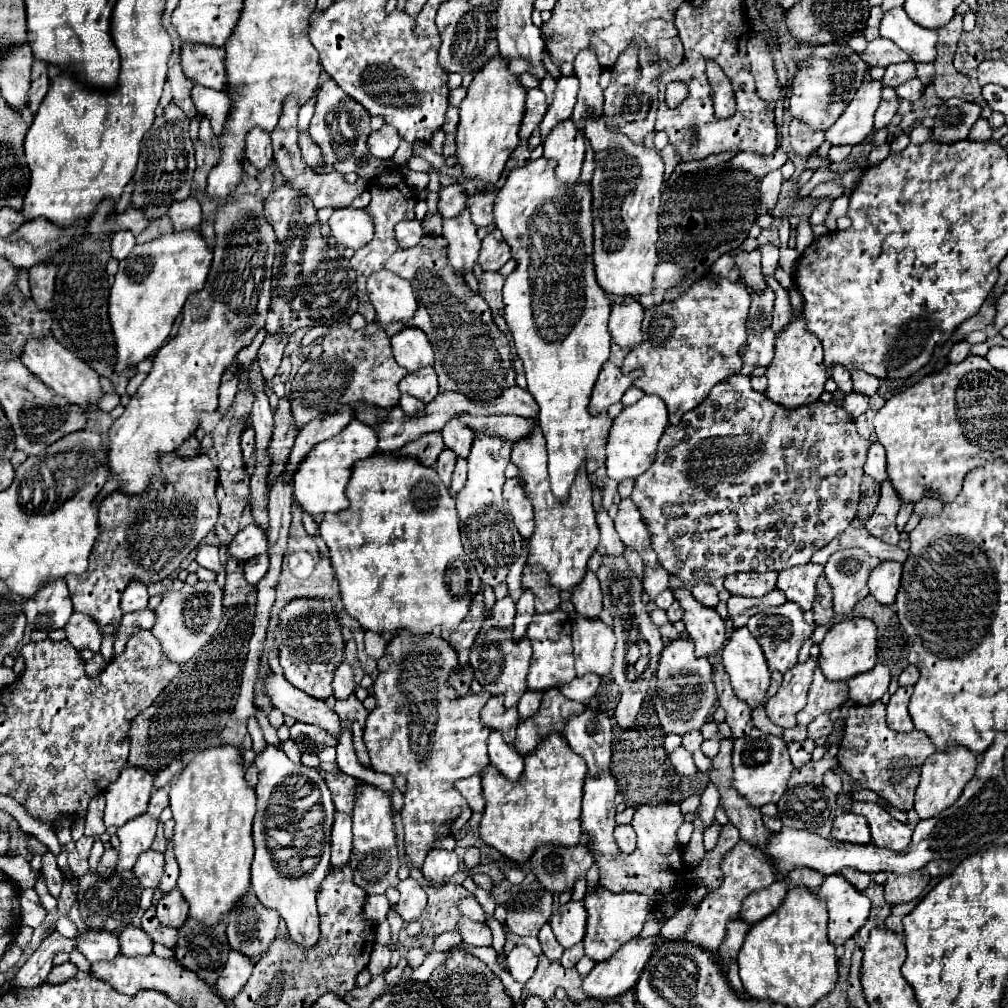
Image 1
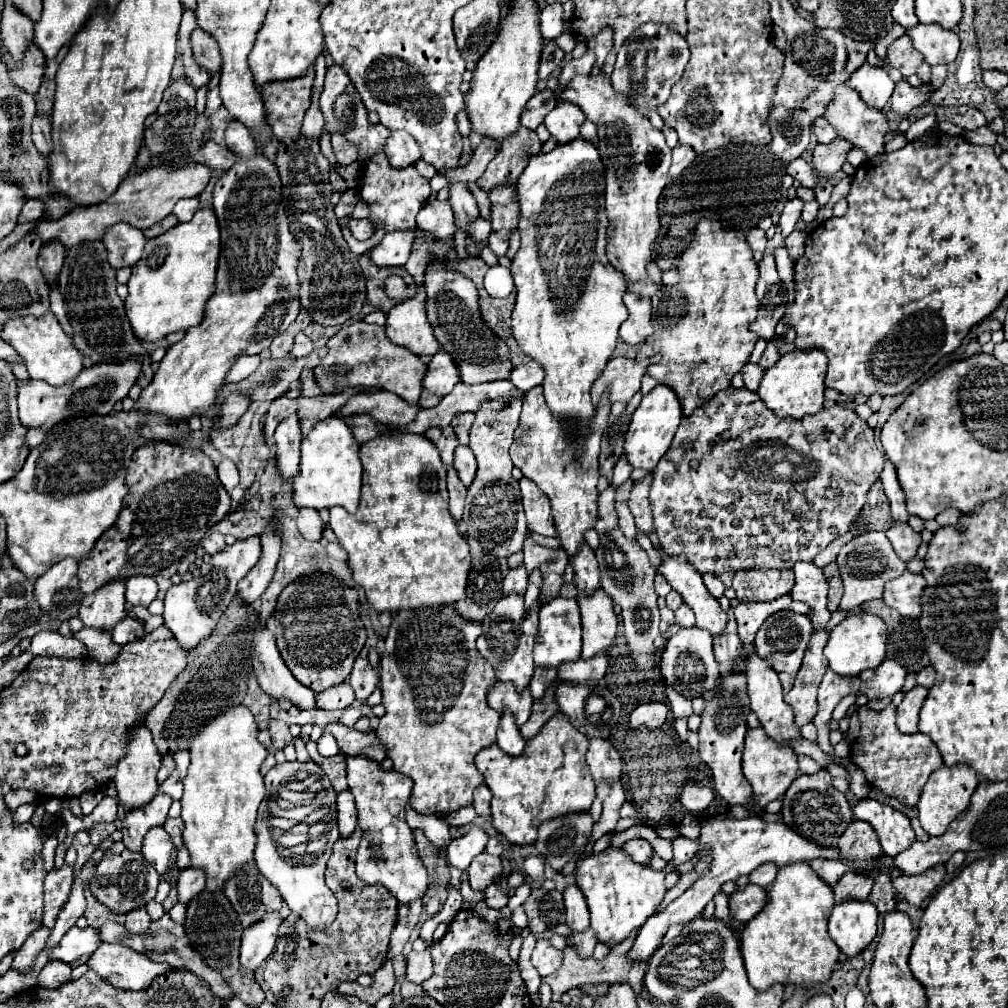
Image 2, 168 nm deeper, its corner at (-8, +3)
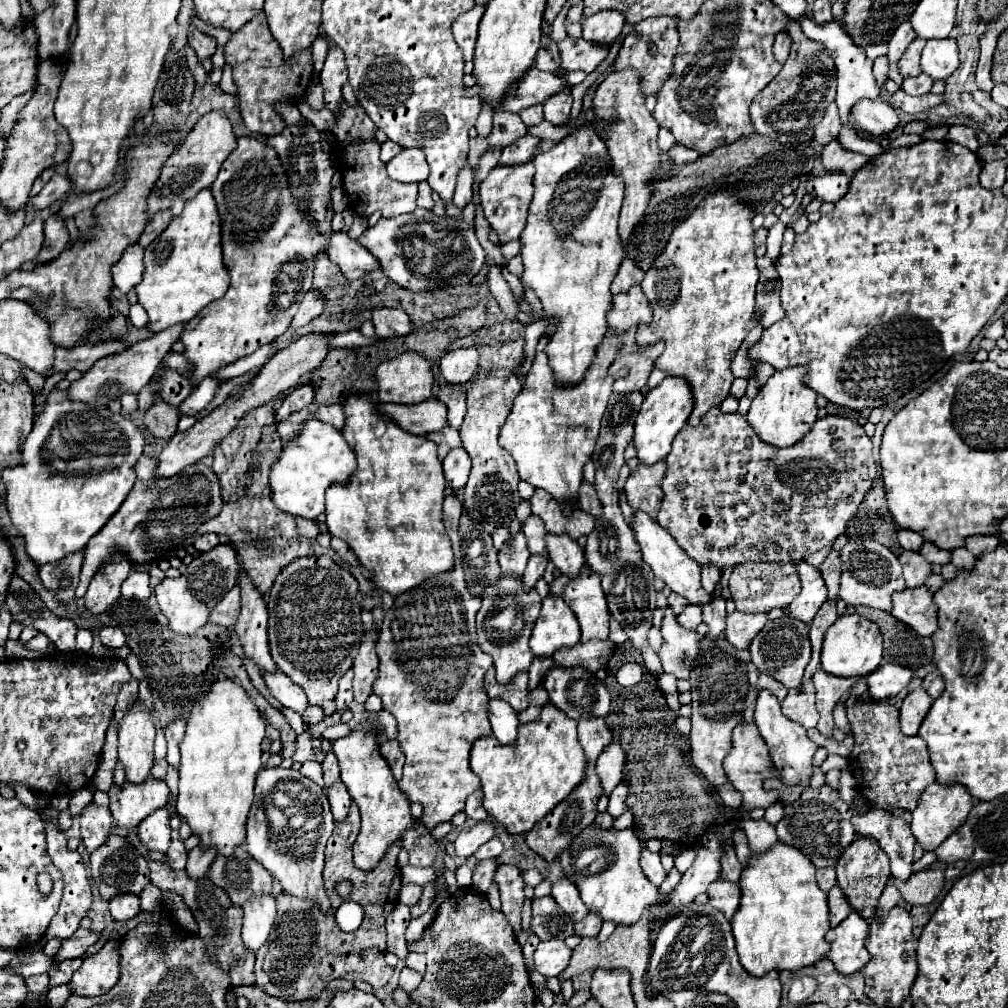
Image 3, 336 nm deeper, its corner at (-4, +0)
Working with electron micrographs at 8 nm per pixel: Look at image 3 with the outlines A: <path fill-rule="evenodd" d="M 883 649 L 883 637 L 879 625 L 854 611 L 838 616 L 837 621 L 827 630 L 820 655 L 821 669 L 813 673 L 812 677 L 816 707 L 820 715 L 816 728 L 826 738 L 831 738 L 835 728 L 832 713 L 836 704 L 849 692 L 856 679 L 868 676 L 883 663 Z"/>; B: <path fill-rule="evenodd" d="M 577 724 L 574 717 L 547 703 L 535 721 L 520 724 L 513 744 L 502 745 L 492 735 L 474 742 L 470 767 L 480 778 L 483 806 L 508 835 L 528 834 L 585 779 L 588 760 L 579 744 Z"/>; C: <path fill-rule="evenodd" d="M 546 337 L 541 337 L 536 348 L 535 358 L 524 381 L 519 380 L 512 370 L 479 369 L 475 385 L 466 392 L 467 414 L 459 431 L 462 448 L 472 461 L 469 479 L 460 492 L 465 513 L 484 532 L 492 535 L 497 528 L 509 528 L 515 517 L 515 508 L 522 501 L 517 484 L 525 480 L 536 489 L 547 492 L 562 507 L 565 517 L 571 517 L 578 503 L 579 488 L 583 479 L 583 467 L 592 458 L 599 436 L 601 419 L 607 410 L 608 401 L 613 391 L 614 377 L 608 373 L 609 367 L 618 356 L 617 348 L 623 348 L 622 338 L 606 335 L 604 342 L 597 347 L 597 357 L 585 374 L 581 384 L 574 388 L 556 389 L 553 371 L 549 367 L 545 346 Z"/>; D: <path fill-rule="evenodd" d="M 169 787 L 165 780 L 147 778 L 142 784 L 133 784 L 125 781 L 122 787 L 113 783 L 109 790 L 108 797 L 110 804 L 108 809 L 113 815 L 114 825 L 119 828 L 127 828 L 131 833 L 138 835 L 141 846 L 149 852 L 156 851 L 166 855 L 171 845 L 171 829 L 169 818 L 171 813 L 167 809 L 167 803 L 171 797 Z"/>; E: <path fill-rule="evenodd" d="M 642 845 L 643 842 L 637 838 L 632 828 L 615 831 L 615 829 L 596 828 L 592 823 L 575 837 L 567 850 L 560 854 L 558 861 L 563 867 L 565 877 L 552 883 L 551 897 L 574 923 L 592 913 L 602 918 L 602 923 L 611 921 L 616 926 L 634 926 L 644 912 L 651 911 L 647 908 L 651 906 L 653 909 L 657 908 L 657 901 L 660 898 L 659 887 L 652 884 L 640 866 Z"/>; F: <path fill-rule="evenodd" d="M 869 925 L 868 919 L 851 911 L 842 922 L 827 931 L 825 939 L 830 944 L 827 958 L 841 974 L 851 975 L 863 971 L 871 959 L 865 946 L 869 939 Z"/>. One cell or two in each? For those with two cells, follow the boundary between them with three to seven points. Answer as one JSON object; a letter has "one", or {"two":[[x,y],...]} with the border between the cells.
{"A":{"two":[[821,669],[835,676],[848,677],[854,680]]},"B":"one","C":{"two":[[523,381],[497,436],[497,442],[512,458],[520,479]]},"D":{"two":[[166,808],[161,807],[149,813],[135,828],[134,832]]},"E":{"two":[[565,877],[578,890],[580,899],[588,912]]},"F":"one"}

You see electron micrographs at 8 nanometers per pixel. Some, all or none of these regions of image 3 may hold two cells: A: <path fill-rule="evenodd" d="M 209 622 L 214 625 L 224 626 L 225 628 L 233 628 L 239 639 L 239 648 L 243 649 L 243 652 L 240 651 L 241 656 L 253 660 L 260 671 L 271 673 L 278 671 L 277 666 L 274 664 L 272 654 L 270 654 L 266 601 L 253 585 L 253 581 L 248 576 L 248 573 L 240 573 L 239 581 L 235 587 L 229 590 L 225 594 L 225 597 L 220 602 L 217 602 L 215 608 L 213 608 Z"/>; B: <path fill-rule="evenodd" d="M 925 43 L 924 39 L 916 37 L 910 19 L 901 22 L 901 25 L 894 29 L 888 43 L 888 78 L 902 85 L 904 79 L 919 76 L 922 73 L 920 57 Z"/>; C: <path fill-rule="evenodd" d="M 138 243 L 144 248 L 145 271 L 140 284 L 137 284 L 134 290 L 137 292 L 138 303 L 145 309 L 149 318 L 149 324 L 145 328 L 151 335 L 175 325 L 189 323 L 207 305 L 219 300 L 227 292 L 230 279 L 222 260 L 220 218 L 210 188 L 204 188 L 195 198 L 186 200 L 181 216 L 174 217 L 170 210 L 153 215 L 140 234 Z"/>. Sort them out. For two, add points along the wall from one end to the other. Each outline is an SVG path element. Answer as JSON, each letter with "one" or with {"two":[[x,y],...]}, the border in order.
{"A":{"two":[[238,582],[240,588],[240,612],[233,627]]},"B":{"two":[[916,37],[905,48],[896,62],[896,68],[903,79]]},"C":{"two":[[173,216],[157,237],[144,248]]}}

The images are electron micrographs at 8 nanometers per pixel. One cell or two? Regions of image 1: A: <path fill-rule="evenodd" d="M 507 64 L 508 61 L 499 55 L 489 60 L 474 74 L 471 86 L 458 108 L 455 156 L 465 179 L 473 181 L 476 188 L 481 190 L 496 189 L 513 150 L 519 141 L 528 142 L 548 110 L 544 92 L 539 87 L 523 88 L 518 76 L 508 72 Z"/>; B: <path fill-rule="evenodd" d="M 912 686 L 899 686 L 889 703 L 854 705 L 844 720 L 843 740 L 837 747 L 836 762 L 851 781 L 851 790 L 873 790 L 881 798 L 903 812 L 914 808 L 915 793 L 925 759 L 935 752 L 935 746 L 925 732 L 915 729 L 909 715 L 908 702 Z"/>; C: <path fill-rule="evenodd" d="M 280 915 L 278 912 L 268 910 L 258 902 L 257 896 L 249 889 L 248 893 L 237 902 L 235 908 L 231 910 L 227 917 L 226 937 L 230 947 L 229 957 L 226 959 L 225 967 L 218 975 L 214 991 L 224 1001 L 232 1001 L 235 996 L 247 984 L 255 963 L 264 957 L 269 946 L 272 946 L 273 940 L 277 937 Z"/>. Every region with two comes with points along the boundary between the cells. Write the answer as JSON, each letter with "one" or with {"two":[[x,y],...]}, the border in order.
{"A":{"two":[[526,89],[524,94],[524,110],[517,132],[520,140]]},"B":{"two":[[886,706],[885,722],[892,729],[903,732],[914,729]]},"C":{"two":[[230,951],[236,950],[243,953],[254,963]]}}

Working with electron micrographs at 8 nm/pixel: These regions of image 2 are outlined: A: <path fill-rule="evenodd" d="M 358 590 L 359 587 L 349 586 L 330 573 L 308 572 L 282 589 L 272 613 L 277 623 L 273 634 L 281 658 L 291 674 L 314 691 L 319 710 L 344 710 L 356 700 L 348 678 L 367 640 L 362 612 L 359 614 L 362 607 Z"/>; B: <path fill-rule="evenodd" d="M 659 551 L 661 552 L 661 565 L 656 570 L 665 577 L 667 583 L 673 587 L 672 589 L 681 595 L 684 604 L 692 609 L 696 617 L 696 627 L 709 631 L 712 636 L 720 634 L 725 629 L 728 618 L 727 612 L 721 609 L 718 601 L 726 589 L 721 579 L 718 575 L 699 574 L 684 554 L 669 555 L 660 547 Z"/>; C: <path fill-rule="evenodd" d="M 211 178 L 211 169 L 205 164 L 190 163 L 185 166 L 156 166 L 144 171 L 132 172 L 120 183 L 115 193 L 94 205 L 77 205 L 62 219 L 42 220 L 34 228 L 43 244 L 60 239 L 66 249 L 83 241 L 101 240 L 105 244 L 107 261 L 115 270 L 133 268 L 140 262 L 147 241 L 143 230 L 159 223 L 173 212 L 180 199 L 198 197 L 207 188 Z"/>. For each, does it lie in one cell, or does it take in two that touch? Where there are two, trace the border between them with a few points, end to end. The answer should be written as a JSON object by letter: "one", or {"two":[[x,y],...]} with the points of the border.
{"A":{"two":[[347,680],[343,680],[315,693]]},"B":{"two":[[702,574],[702,581],[706,588],[717,599]]},"C":{"two":[[142,230],[131,224],[120,222],[110,225],[102,233],[100,239]]}}

